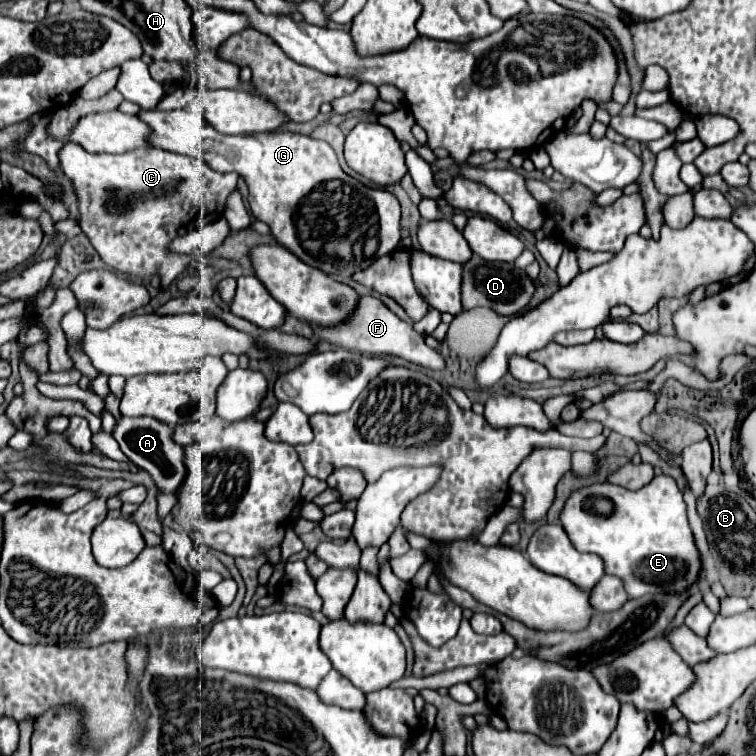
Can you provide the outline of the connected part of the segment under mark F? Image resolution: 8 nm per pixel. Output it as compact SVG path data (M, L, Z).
M370 295L360 297L354 313L348 315L340 325L316 327L314 333L320 339L334 343L338 347L344 347L344 349L354 349L354 351L360 351L366 355L394 355L394 357L402 357L410 363L424 365L428 369L444 369L444 359L440 357L440 353L436 349L426 347L424 337L420 333L416 333L410 323L398 319L380 299L370 297Z

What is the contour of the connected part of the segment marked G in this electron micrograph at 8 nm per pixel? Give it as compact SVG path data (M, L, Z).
M140 111L138 117L150 127L148 145L164 151L204 159L214 171L236 171L250 189L252 215L266 223L280 245L290 249L300 261L332 277L352 277L368 269L376 259L392 253L400 241L400 203L392 193L370 189L352 179L338 165L334 149L318 139L288 131L256 133L250 137L230 137L214 131L212 125L196 125L194 113L188 111Z

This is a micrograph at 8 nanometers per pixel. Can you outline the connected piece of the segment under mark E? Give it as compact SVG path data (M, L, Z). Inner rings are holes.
M656 475L638 491L612 483L592 483L576 489L564 503L560 523L578 551L602 557L604 573L618 577L628 597L684 591L688 585L696 583L702 569L682 491L668 475ZM604 503L610 505L608 515L600 515L600 511L606 511ZM598 505L602 505L602 509Z

